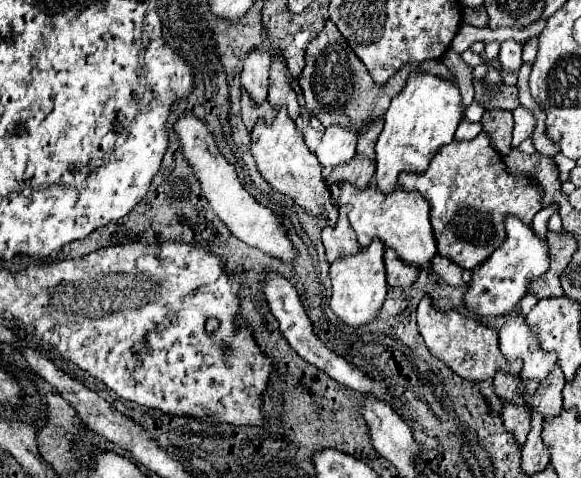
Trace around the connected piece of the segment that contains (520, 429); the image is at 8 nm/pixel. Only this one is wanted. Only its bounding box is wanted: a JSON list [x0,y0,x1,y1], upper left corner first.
[501,403,531,445]

